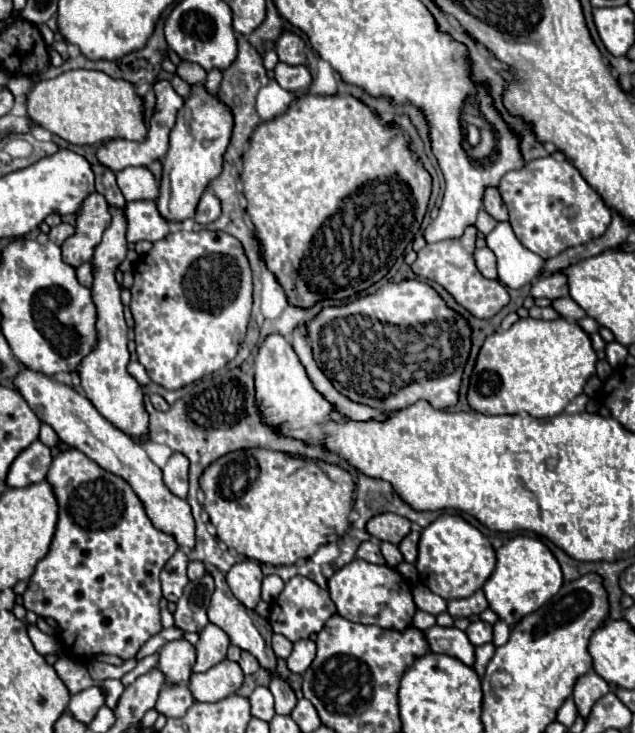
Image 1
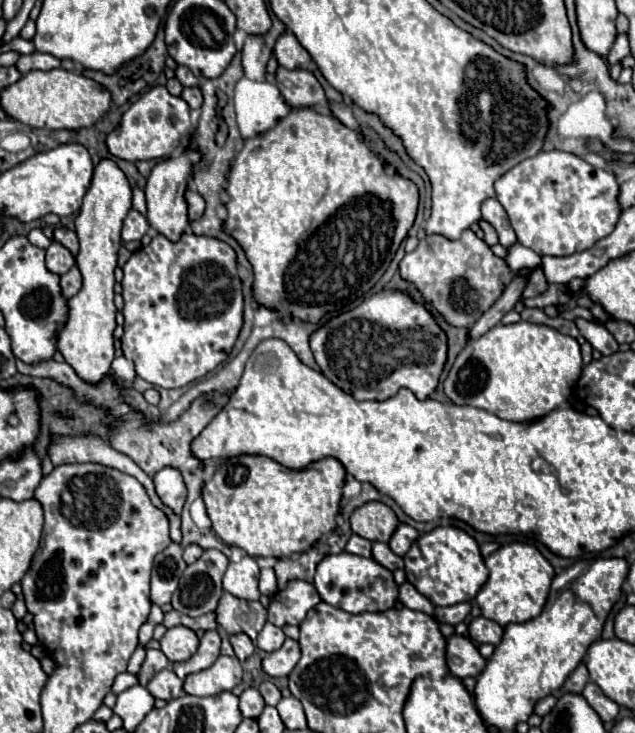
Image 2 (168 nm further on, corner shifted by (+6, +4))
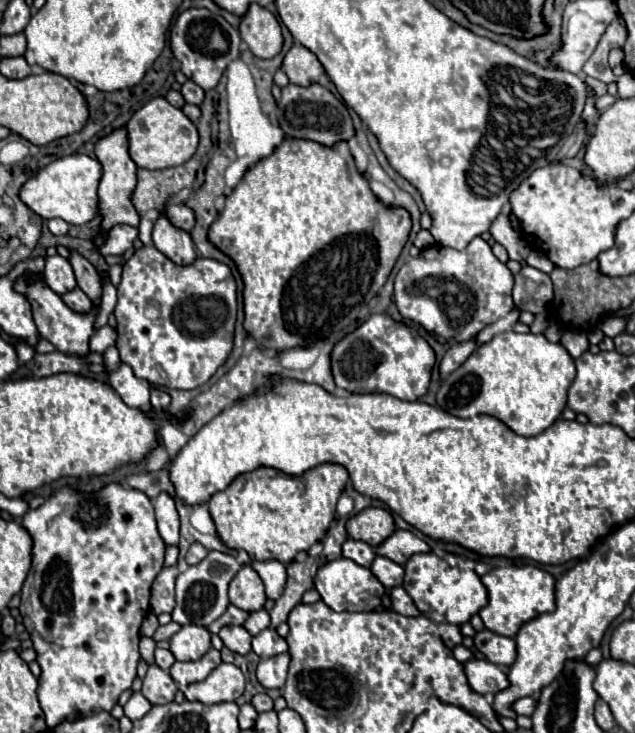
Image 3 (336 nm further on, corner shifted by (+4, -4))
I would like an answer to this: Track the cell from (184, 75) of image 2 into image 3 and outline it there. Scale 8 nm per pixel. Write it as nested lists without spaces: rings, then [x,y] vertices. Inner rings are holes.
[[[186,80],[182,84],[182,90],[180,92],[182,92],[184,100],[190,102],[190,104],[200,104],[204,100],[204,90],[198,84],[194,84],[192,80]]]

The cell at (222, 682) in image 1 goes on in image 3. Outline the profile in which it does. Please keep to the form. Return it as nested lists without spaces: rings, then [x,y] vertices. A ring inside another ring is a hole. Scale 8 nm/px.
[[[220,664],[212,670],[212,674],[202,680],[202,682],[194,682],[190,684],[186,690],[184,690],[184,696],[188,700],[196,700],[196,702],[202,702],[202,704],[218,704],[218,702],[234,702],[238,700],[240,696],[244,694],[244,674],[238,666],[234,664]]]

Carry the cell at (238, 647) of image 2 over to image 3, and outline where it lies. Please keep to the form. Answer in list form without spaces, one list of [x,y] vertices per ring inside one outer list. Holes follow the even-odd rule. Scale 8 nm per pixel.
[[[224,626],[218,636],[222,638],[222,642],[224,642],[234,654],[246,656],[246,654],[252,650],[252,646],[250,646],[252,636],[250,636],[242,626]]]

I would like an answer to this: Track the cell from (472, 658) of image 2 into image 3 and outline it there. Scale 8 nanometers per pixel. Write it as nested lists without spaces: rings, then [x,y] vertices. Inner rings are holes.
[[[470,658],[464,662],[464,672],[470,688],[482,696],[494,694],[496,690],[504,690],[504,686],[508,686],[508,678],[504,678],[506,672],[488,660]]]

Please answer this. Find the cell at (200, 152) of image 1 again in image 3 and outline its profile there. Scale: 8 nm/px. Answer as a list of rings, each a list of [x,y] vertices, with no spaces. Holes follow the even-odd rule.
[[[160,214],[156,218],[152,230],[152,242],[164,256],[168,256],[176,264],[188,264],[194,262],[196,258],[196,248],[190,234],[186,230],[172,226],[166,214]]]

